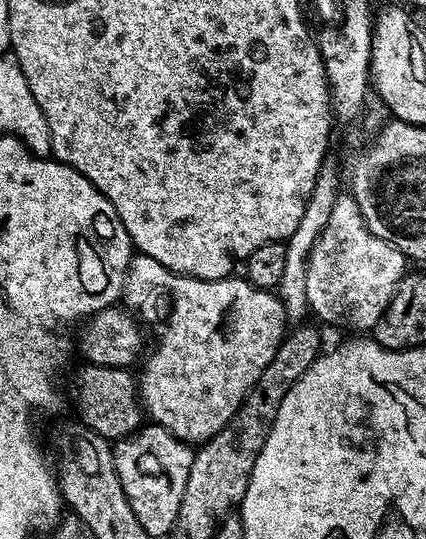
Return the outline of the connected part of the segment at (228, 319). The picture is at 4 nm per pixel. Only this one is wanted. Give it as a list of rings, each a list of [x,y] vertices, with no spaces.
[[[141,254],[131,259],[126,271],[124,304],[127,309],[140,314],[143,321],[151,320],[158,335],[158,345],[150,357],[145,357],[146,365],[145,360],[141,365],[142,376],[140,372],[137,377],[145,415],[191,446],[211,440],[234,417],[242,405],[242,399],[254,384],[253,380],[242,376],[242,366],[252,364],[244,362],[240,356],[242,352],[232,340],[232,336],[238,334],[238,328],[242,328],[242,332],[250,332],[250,336],[274,336],[274,340],[282,340],[288,331],[286,311],[273,291],[252,286],[246,279],[197,280],[191,276],[181,276],[160,266],[156,258]]]

